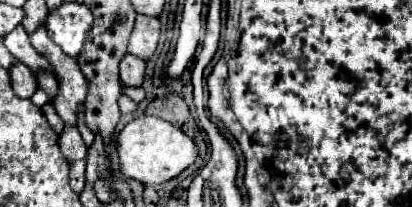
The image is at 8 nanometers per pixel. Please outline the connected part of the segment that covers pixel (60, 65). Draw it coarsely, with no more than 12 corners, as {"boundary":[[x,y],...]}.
{"boundary":[[40,24],[30,42],[58,74],[54,108],[76,126],[88,82],[74,58],[62,54]]}

